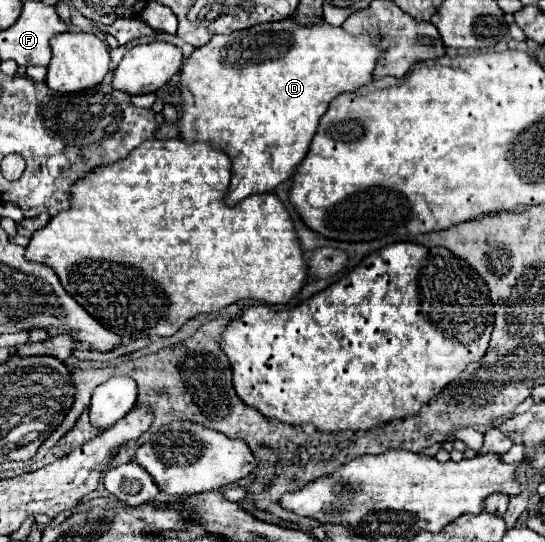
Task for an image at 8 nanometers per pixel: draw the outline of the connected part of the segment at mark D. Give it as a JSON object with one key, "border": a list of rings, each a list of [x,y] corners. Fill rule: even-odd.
{"border":[[[293,16],[285,18],[285,20],[279,20],[279,22],[267,22],[267,24],[257,24],[257,26],[251,26],[251,28],[245,28],[245,30],[237,30],[229,36],[213,36],[213,40],[209,40],[209,44],[197,48],[183,64],[181,68],[181,94],[183,94],[183,100],[181,100],[181,106],[183,106],[183,118],[179,120],[179,128],[181,128],[181,138],[187,140],[187,142],[209,142],[217,148],[223,148],[231,162],[233,162],[233,178],[231,178],[231,186],[229,186],[229,192],[227,192],[227,204],[233,206],[235,202],[243,200],[245,196],[249,194],[259,194],[259,192],[271,192],[275,186],[283,184],[285,180],[289,180],[297,166],[303,162],[303,158],[307,156],[309,152],[309,146],[311,146],[311,140],[317,132],[317,126],[319,126],[319,120],[321,116],[327,112],[331,100],[343,92],[353,92],[357,90],[359,86],[365,86],[367,82],[371,82],[373,78],[373,70],[375,70],[375,64],[381,56],[381,36],[373,36],[369,32],[363,32],[359,36],[353,36],[349,32],[345,32],[341,26],[331,26],[327,24],[323,18],[317,22],[317,24],[311,24],[311,26],[301,26],[297,24],[297,20]]]}

